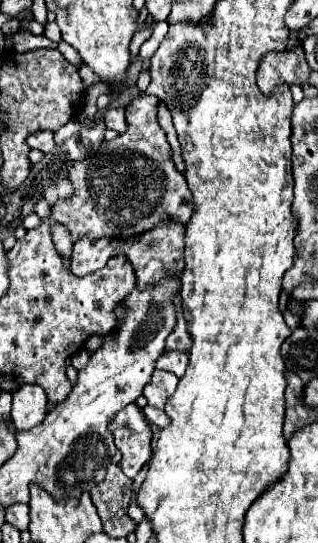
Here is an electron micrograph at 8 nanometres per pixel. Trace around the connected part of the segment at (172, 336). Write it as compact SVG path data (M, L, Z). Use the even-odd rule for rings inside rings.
M181 293L173 295L173 305L175 305L175 317L177 317L177 325L175 329L169 333L167 341L165 341L165 351L183 351L187 353L193 345L193 339L189 337L189 329L187 329L187 321L183 317L183 305L181 305Z

